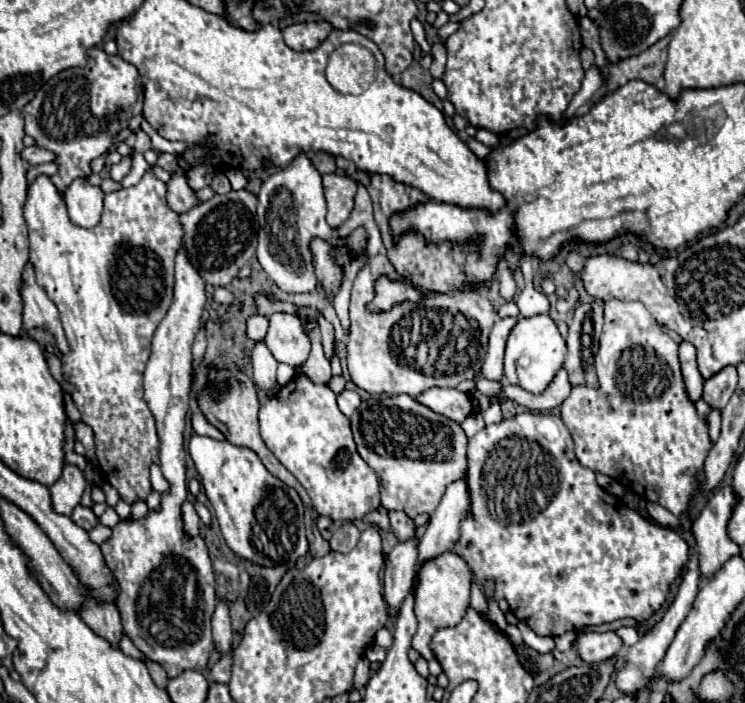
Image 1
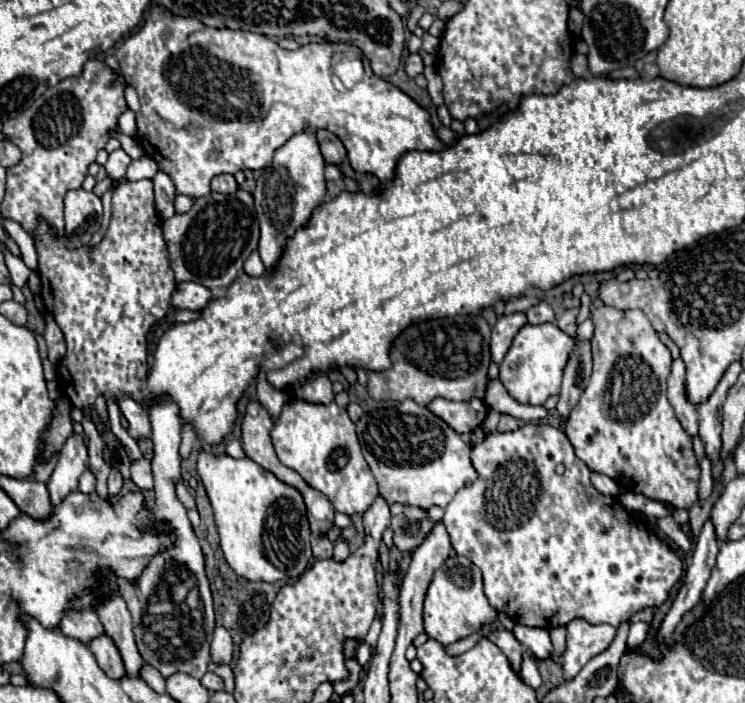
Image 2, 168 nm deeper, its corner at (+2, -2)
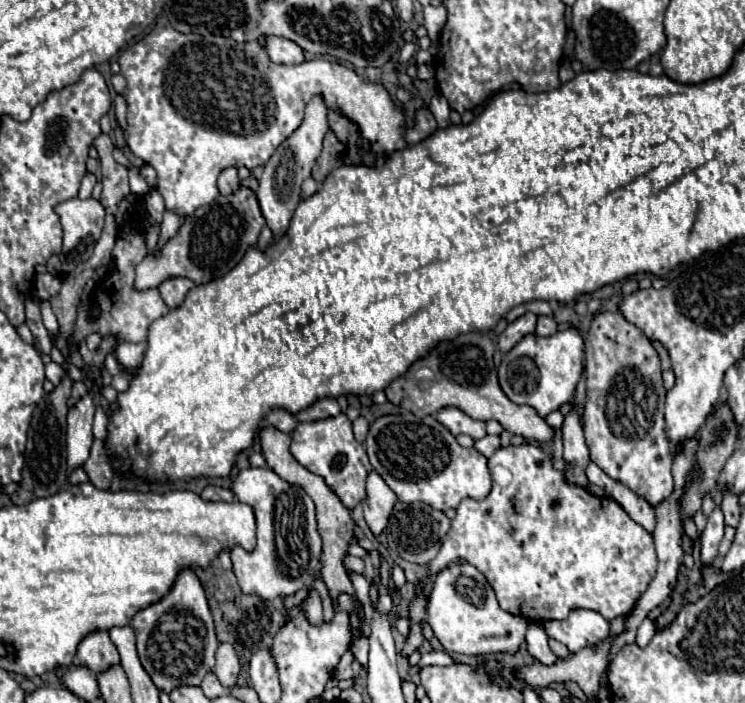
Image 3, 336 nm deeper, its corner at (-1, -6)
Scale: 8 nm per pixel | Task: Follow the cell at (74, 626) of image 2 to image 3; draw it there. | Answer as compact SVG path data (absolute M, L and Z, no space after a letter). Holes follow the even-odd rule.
M97 631L87 635L77 651L77 663L91 669L93 675L103 673L111 665L119 663L119 651L111 643L107 631Z

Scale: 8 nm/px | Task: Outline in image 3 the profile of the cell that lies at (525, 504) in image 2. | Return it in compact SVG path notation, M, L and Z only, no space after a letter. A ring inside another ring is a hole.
M535 443L497 449L489 459L489 469L493 477L491 493L483 501L461 501L445 543L429 563L429 575L437 575L451 561L467 561L487 577L499 605L527 621L565 619L573 609L593 609L611 621L635 605L655 577L657 555L651 533L631 521L619 503L565 483L561 471L553 469L549 455Z

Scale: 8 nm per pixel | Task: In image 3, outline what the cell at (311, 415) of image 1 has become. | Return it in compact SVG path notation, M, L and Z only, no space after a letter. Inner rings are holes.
M345 413L313 423L299 423L291 433L291 439L291 455L309 471L321 475L347 509L353 509L359 501L365 499L365 477L371 471L371 463L367 459L365 445L355 441L351 421Z

